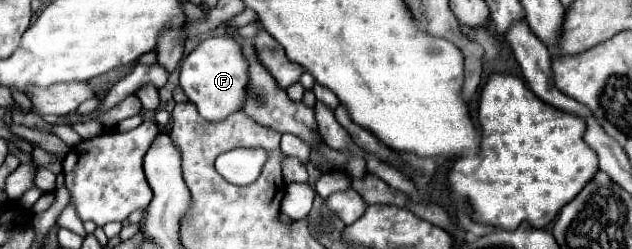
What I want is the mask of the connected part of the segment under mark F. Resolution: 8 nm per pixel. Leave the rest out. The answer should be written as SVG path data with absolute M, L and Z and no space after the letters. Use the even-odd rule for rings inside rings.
M224 35L224 37L208 37L200 41L200 45L182 59L180 65L180 87L188 95L188 99L198 107L198 113L206 121L222 121L234 111L240 111L246 99L248 85L248 63L242 55L240 45Z

